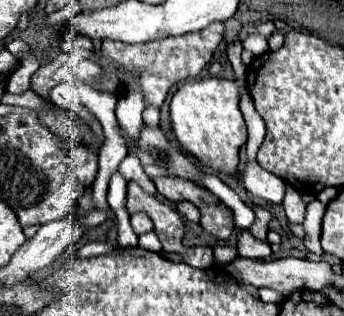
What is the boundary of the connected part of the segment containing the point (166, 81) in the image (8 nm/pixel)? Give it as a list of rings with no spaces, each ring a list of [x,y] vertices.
[[[213,22],[199,32],[163,38],[159,40],[159,44],[157,42],[155,44],[123,44],[115,40],[105,40],[101,50],[105,52],[105,56],[117,60],[123,66],[139,68],[141,84],[145,92],[145,104],[161,106],[173,84],[185,78],[195,78],[205,68],[205,64],[211,60],[213,50],[219,46],[221,40],[223,40],[223,22]]]

